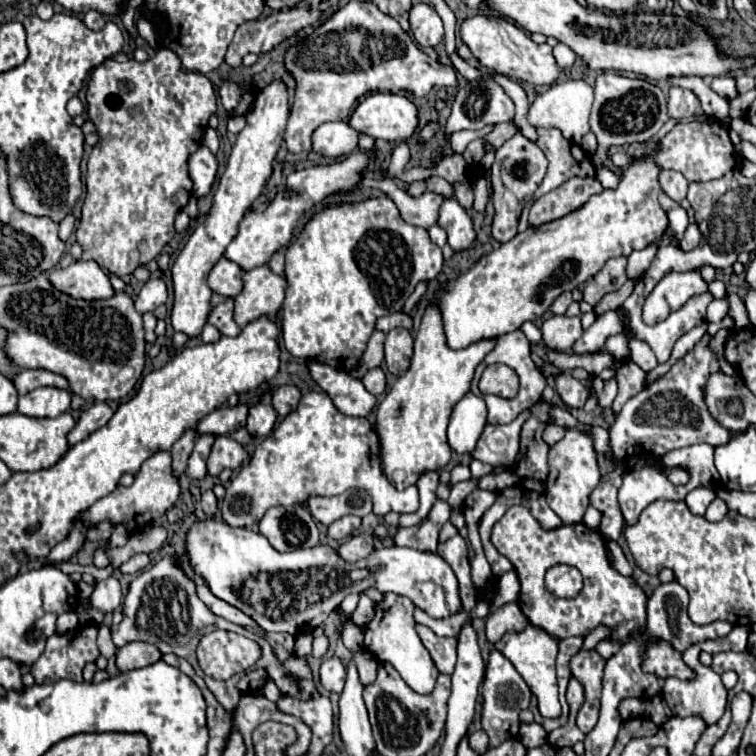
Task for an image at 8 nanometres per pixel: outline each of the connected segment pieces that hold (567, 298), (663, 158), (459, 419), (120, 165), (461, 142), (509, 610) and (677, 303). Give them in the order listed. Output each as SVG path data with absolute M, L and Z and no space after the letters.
M567 291L567 293L563 293L563 295L559 295L559 297L555 299L555 303L551 305L551 311L553 311L555 315L563 315L563 313L567 311L567 307L569 307L571 301L573 301L573 299L571 299L571 291Z
M695 121L687 125L675 125L655 147L653 159L663 169L675 169L685 175L687 181L719 179L727 171L735 169L739 155L731 143L729 129L719 121Z
M467 393L453 409L447 428L447 441L457 453L473 453L487 425L487 405L481 397Z
M159 49L153 57L149 57L143 63L139 63L135 59L129 59L127 63L117 63L115 59L107 59L103 65L99 65L91 73L91 79L87 85L87 115L95 123L101 141L93 147L89 161L87 161L87 177L85 177L87 195L83 201L83 215L81 215L81 221L77 227L77 243L83 247L81 261L95 261L103 269L107 269L109 273L113 273L117 277L125 277L125 275L131 275L137 267L147 265L149 261L153 261L161 253L163 245L175 237L175 217L187 205L187 201L191 197L193 183L191 183L191 177L187 171L187 159L203 143L203 133L205 133L207 121L211 115L215 115L215 111L217 111L217 97L215 97L213 83L201 73L193 73L193 71L183 69L179 65L177 55L171 49Z
M493 125L477 131L461 130L455 132L452 134L450 139L451 148L454 153L462 154L470 141L475 140L476 138L484 137L487 133L491 133L491 131L493 131Z
M517 603L501 605L499 609L491 611L487 617L487 639L491 645L495 645L505 633L509 631L521 631L527 625L527 617L521 613Z
M669 271L651 291L643 305L643 321L647 325L655 325L671 313L671 309L679 309L693 295L705 293L707 281L699 271Z

